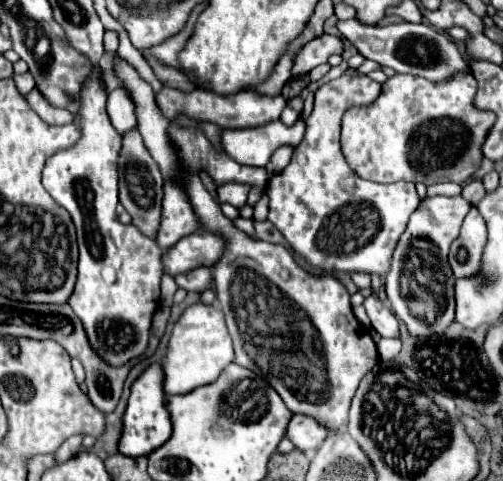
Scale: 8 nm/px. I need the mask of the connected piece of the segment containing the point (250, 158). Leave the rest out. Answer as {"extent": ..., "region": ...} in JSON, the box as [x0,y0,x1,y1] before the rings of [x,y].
{"extent":[223,115,305,167],"region":[[[303,115],[295,121],[295,125],[287,127],[279,121],[271,121],[269,125],[257,129],[225,129],[223,131],[223,147],[233,161],[241,165],[265,167],[281,145],[297,145],[303,139],[305,121]]]}

